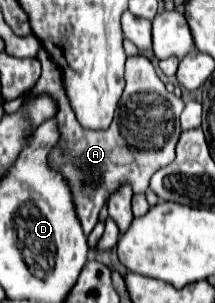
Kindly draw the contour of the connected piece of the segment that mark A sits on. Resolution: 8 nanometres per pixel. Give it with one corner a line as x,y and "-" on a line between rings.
40,49
36,57
41,63
42,73
36,87
32,87
32,97
38,93
50,93
58,101
56,121
60,125
60,141
48,153
48,161
68,179
78,219
84,233
88,235
98,221
98,213
104,207
104,201
108,201
108,195
114,193
120,183
130,183
134,193
144,193
152,173
172,161
176,141
180,137
180,113
184,109
184,101
174,93
166,93
164,83
160,83
152,63
144,55
132,55
126,59
126,89
110,129
88,131
78,123
70,107
68,95
64,93
60,67
44,49

